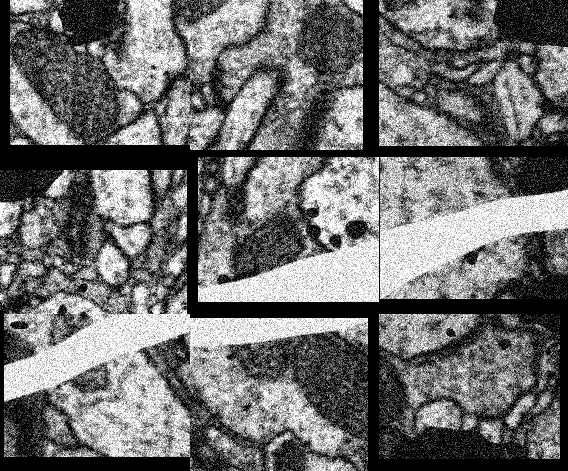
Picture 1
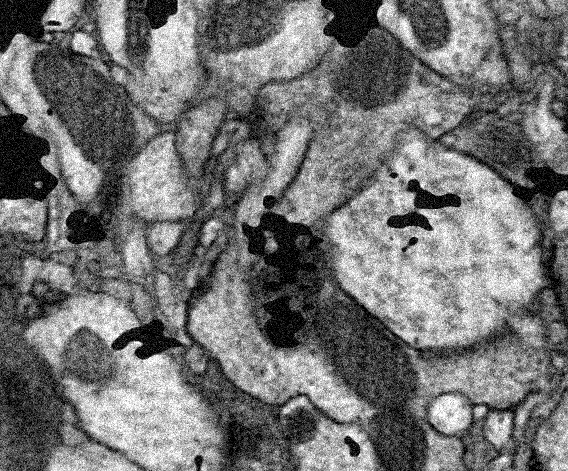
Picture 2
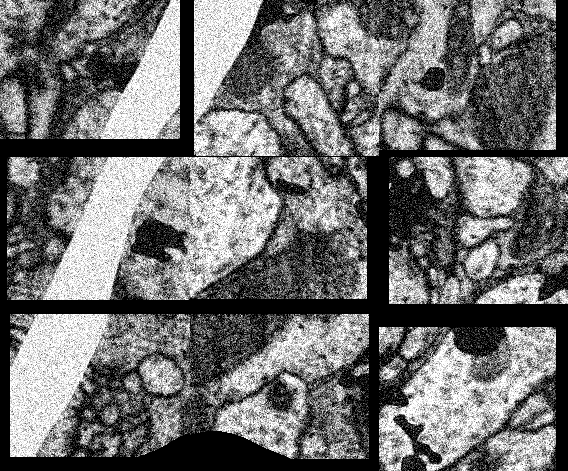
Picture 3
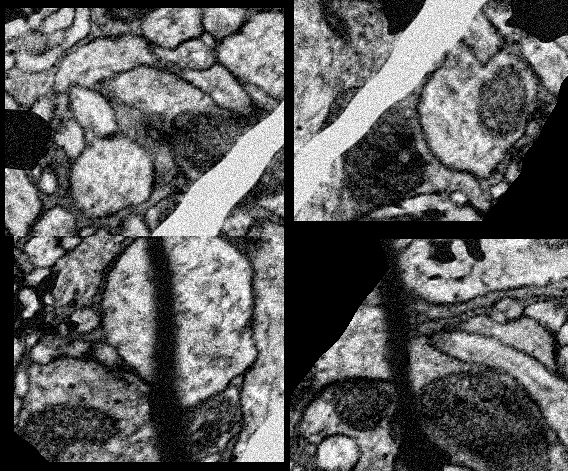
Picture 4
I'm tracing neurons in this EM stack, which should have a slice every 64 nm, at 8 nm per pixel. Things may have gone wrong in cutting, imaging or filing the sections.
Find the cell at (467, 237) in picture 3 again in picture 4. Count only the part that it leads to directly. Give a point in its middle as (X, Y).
(69, 138)

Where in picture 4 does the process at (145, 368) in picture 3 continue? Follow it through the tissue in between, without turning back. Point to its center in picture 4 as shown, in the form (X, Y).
(337, 454)

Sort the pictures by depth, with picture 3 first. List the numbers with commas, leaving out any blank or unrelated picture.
3, 1, 2, 4

